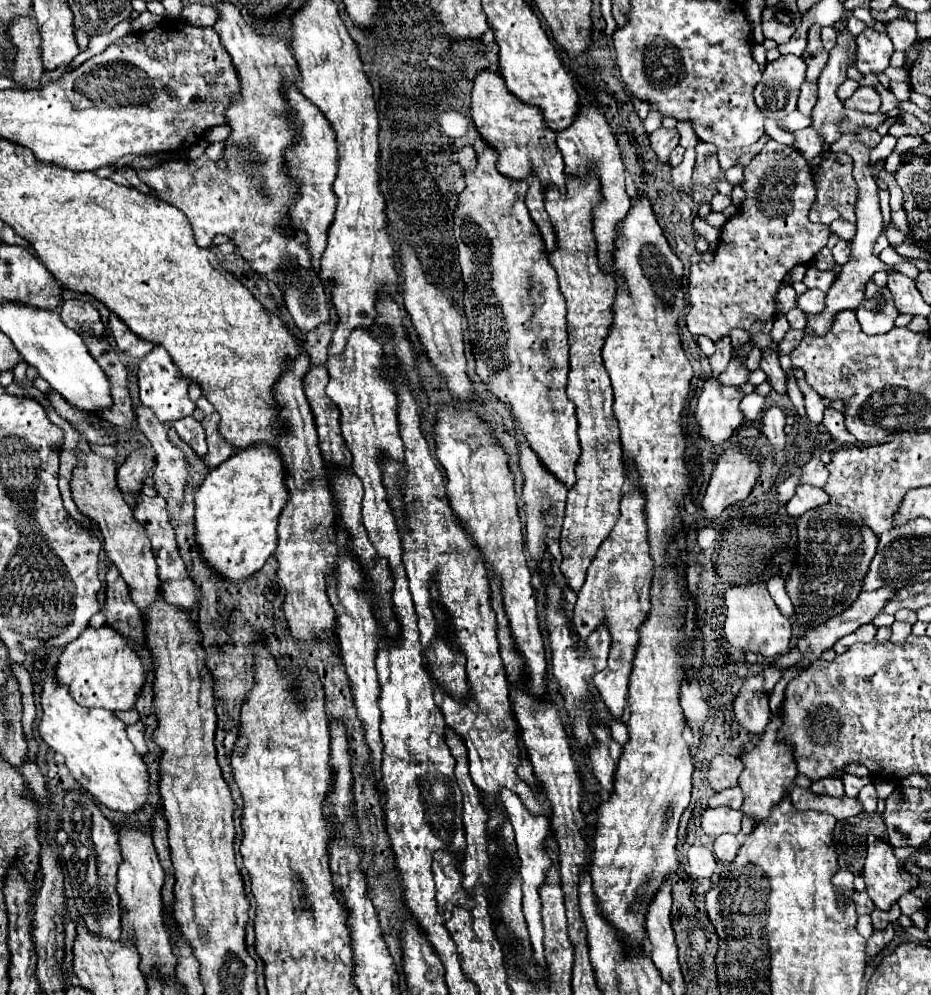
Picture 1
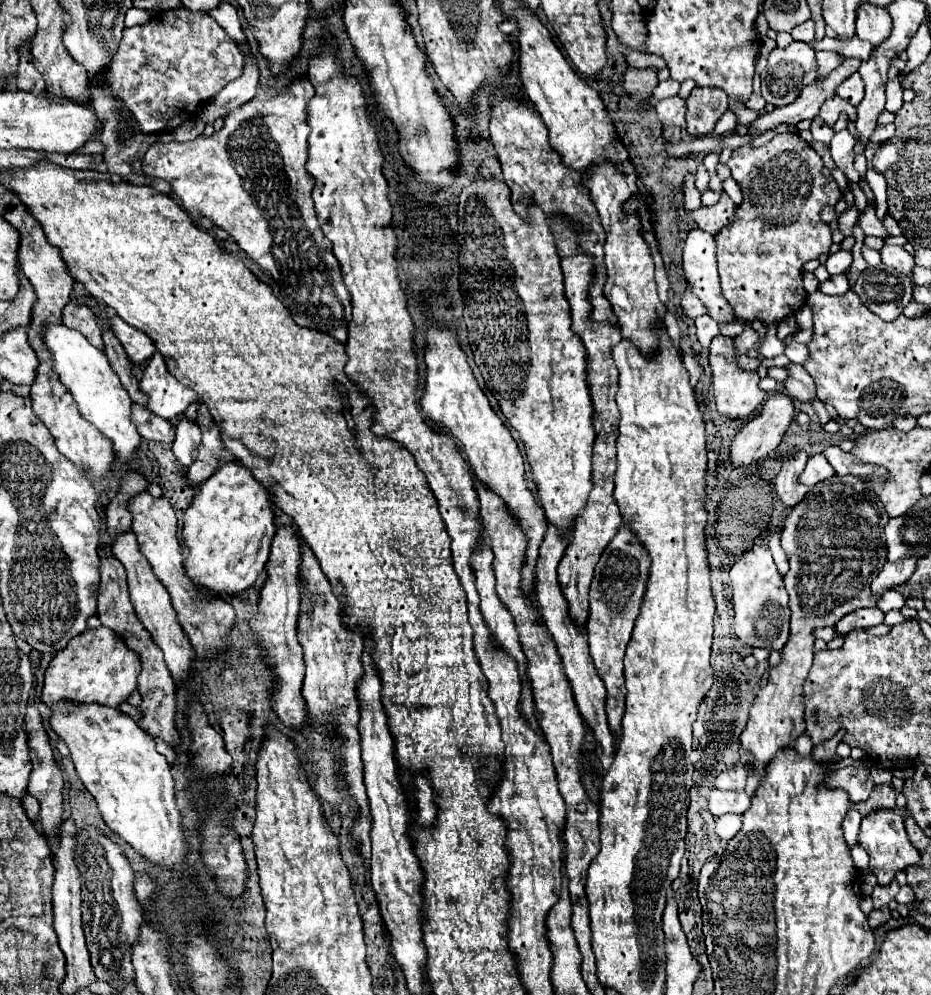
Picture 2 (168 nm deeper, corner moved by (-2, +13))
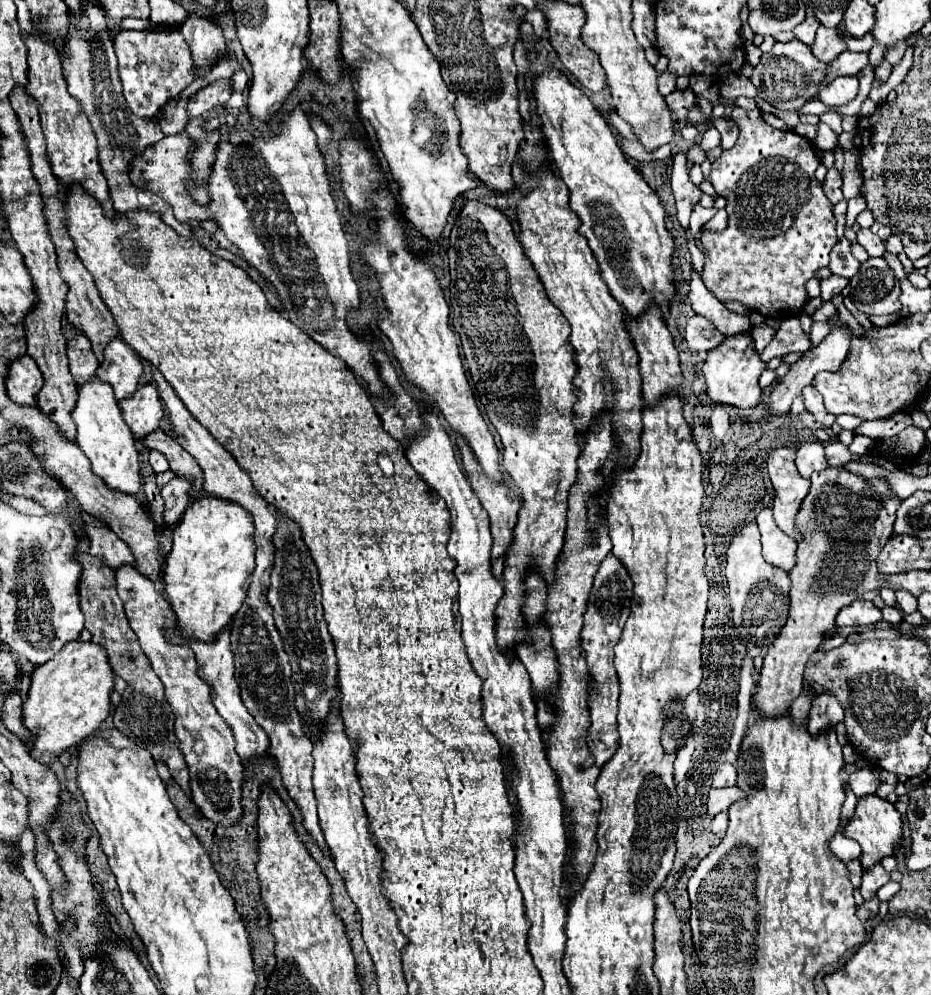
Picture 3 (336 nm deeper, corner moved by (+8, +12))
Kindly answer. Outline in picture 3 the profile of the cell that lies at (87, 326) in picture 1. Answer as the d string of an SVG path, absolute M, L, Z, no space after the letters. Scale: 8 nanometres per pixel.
M77 334L67 342L67 358L69 358L69 368L77 386L81 386L85 378L95 376L99 362L91 350L91 342L83 334Z

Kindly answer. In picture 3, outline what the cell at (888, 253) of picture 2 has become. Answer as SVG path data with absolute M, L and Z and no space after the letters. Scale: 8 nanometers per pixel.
M861 228L857 232L857 244L861 244L869 252L869 256L883 256L883 252L885 252L883 240L879 236L875 236L869 228Z

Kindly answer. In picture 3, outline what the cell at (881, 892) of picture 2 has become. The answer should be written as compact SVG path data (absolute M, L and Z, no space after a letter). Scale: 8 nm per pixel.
M881 864L871 866L869 870L865 870L865 872L863 872L863 878L861 878L861 886L859 886L863 900L873 898L873 896L877 894L877 890L879 890L883 884L887 884L887 882L889 882L889 872L887 872Z

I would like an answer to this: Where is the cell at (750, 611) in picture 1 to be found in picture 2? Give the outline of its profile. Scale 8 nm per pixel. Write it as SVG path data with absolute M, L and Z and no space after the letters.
M757 545L743 553L731 567L729 579L733 585L733 629L741 643L763 649L783 649L789 637L789 605L783 577L779 575L767 545Z

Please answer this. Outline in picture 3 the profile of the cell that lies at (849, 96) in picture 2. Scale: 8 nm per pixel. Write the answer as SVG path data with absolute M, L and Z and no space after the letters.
M841 76L835 78L829 86L825 86L825 90L821 90L819 100L831 108L837 108L851 102L857 96L857 92L859 92L857 76Z

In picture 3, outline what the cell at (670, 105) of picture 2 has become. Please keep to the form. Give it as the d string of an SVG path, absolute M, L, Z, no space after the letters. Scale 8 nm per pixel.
M687 88L687 90L675 90L665 100L667 100L667 106L675 114L677 120L685 120L687 114L689 114L689 110L697 104L697 96L695 96L695 92L691 88Z

